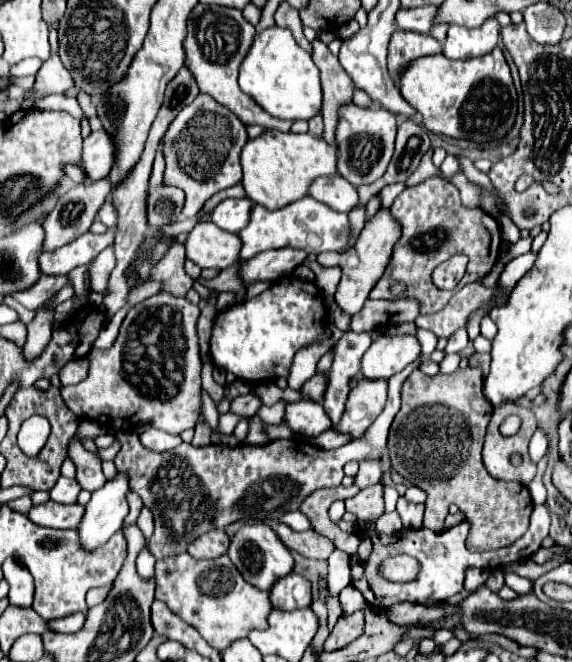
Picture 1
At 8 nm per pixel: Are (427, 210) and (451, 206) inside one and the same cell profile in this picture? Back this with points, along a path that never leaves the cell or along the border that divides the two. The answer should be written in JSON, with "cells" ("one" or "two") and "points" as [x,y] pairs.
{"cells":"one","points":[[425,211],[425,223]]}

